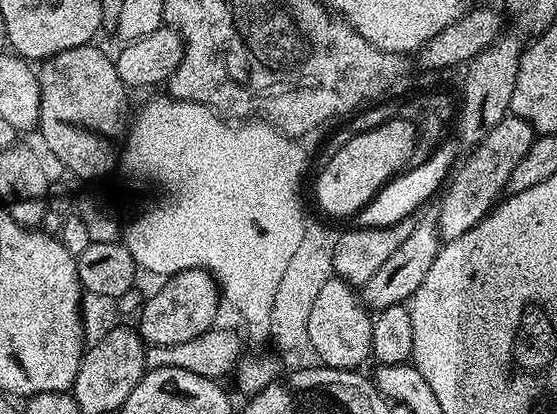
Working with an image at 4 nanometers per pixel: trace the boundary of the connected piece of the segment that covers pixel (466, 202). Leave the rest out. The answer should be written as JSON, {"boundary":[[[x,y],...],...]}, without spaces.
{"boundary":[[[508,115],[481,139],[479,145],[470,150],[471,153],[463,161],[463,166],[456,168],[450,174],[445,188],[442,190],[443,199],[437,203],[439,211],[439,235],[444,242],[465,235],[482,217],[486,217],[495,208],[501,194],[506,190],[509,175],[513,175],[513,167],[521,163],[521,155],[533,147],[537,134],[529,122],[514,115]]]}

